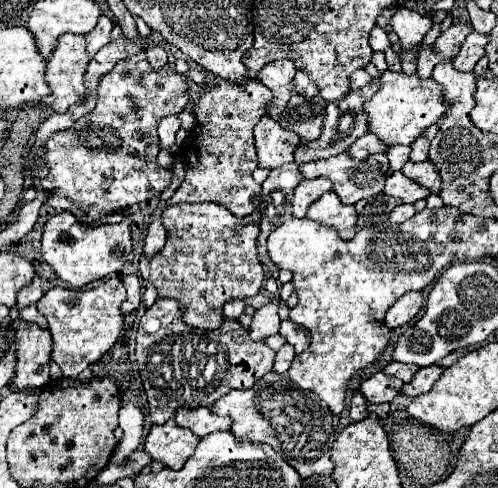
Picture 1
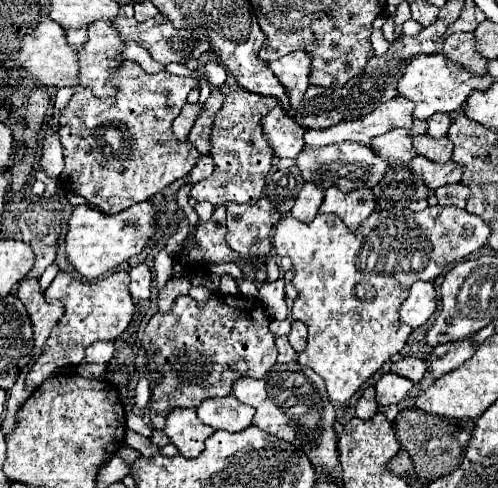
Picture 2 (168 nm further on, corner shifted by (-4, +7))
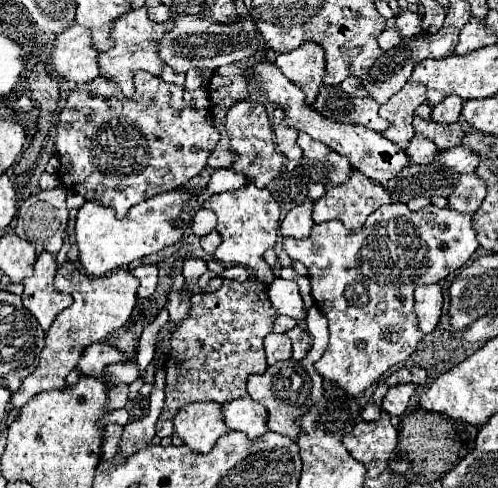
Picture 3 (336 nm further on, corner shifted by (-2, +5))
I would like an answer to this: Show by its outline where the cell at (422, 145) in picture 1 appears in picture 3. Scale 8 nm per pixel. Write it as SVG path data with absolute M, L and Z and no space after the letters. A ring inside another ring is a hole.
M448 95L442 103L438 103L438 107L434 107L432 119L438 123L456 123L460 117L460 109L462 99L458 95Z

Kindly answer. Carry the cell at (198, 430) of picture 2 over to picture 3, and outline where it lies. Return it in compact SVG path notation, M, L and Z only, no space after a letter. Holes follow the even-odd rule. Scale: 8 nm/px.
M214 401L182 407L174 417L174 427L184 443L200 453L208 453L218 437L230 431L222 419L222 405Z

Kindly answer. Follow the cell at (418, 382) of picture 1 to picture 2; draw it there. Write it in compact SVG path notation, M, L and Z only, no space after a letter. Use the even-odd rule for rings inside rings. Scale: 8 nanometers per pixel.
M470 339L464 341L456 341L456 343L444 343L432 349L430 355L430 373L434 379L440 379L442 375L450 373L452 369L460 367L464 361L468 361L474 355L474 347L470 343Z

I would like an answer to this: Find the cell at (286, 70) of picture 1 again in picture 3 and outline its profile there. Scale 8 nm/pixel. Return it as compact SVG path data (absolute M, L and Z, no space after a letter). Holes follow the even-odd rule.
M304 43L302 47L282 53L274 61L278 69L306 93L306 103L314 103L324 77L324 49L318 43Z

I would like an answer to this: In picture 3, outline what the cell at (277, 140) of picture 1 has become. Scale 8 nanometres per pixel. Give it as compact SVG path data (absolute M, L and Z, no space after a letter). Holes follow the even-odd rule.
M278 117L278 119L274 121L272 129L274 129L276 145L278 145L280 153L286 155L288 159L300 159L300 157L302 157L302 149L300 149L298 143L296 143L298 131L292 129L292 127L288 127L288 125L284 125L284 123L282 123L282 117Z

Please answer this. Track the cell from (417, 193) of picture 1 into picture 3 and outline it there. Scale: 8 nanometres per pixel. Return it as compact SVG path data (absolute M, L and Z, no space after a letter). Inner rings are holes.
M458 145L458 147L452 147L452 149L442 151L436 161L438 163L444 163L446 167L456 169L458 173L474 173L476 167L478 167L480 155L474 149L468 149L468 147Z

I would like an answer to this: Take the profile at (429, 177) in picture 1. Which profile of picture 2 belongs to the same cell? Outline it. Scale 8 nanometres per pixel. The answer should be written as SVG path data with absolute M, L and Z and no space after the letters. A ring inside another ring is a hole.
M418 135L412 139L414 149L418 155L434 161L434 163L446 163L450 161L450 153L452 153L452 143L442 137L442 139L432 139L428 135Z

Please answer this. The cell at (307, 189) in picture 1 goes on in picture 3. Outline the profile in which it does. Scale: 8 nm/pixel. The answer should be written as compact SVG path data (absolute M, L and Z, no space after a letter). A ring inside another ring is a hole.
M312 201L302 203L294 207L282 221L280 233L282 237L294 237L294 239L306 239L310 237L310 229L314 227L312 221Z

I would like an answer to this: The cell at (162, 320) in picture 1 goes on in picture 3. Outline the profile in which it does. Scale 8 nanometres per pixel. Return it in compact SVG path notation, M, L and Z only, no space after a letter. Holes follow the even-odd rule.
M250 277L244 283L222 279L216 293L192 297L190 315L172 335L172 351L166 367L166 403L156 423L158 437L174 435L174 415L180 407L198 401L228 403L248 397L246 381L254 373L264 373L264 337L272 331L276 311L268 299L268 285Z

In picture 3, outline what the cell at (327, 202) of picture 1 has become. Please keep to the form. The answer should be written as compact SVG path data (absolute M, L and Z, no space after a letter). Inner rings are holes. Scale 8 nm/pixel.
M352 171L350 179L344 181L342 185L330 185L330 187L326 187L326 193L320 199L314 201L312 217L314 217L314 223L326 223L330 219L338 219L348 229L358 229L358 227L362 227L366 223L366 219L368 219L370 213L374 213L380 205L386 205L390 201L392 201L390 191L386 191L380 183L372 181L370 177L366 177L360 171Z

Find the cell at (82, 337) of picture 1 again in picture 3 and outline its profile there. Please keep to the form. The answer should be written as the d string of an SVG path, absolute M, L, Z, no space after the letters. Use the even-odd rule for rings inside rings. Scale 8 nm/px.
M64 263L56 273L54 285L60 293L70 293L74 297L74 303L54 319L50 331L46 333L46 347L40 353L40 363L36 371L26 377L20 389L12 395L12 405L18 409L38 393L66 387L66 375L76 367L82 351L88 345L102 341L108 333L120 329L130 319L132 309L136 305L136 289L140 283L130 271L124 269L112 275L90 279L88 275L80 273L74 263Z

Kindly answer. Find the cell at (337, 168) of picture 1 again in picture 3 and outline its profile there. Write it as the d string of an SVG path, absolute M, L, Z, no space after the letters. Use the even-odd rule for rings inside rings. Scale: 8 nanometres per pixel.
M298 133L298 145L304 149L304 155L298 161L298 169L300 177L308 185L310 199L320 197L320 183L326 181L326 185L338 185L348 179L352 165L344 155L338 155L328 145L314 141L308 133Z

